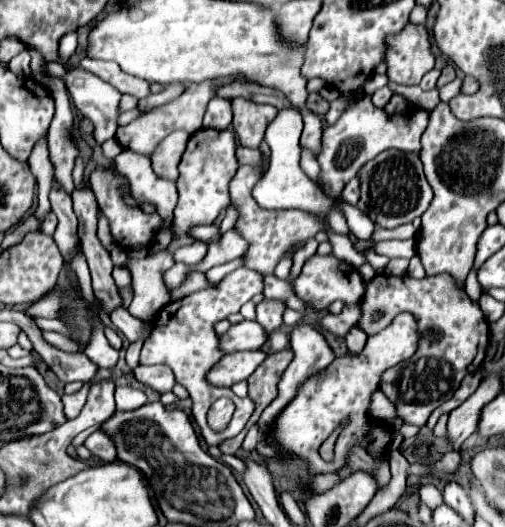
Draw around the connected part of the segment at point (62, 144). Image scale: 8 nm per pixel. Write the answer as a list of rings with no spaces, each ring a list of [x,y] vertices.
[[[39,76],[37,78],[41,84],[49,88],[55,100],[55,118],[51,122],[49,134],[47,134],[47,144],[49,144],[49,160],[55,168],[55,178],[61,184],[61,188],[71,194],[75,190],[71,170],[75,164],[75,158],[79,156],[79,148],[75,144],[75,116],[71,110],[71,100],[65,90],[65,84],[59,78],[49,78],[49,76]]]

